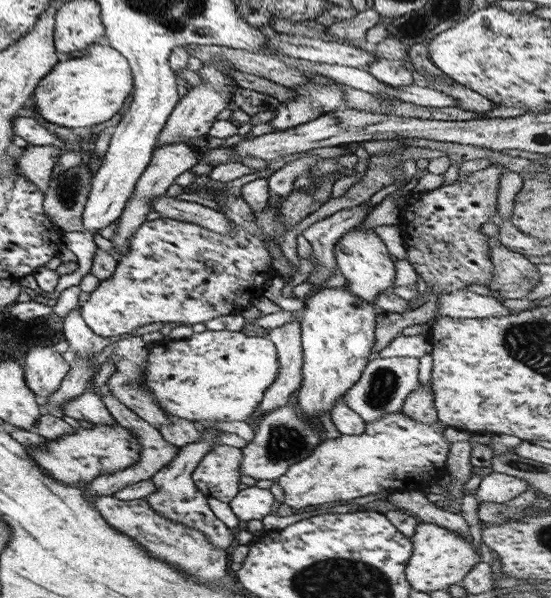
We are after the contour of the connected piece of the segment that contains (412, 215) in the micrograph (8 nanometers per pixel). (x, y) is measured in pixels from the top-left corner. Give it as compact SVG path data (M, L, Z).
M491 164L461 180L456 177L450 184L409 194L398 208L406 261L435 295L468 289L469 283L486 285L490 280L492 261L482 224L492 216L492 208L497 208L498 174L500 167Z

